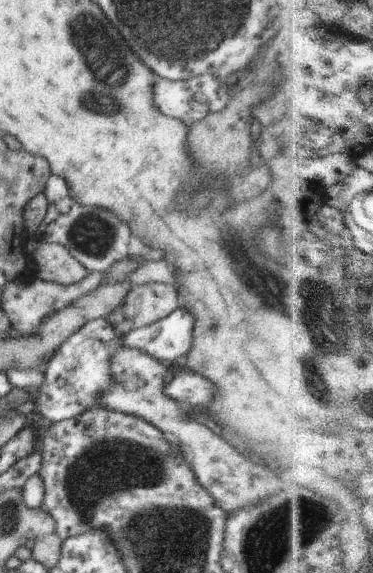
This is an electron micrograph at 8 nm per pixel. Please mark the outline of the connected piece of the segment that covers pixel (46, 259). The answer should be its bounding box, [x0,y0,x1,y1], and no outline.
[32,238,90,286]

